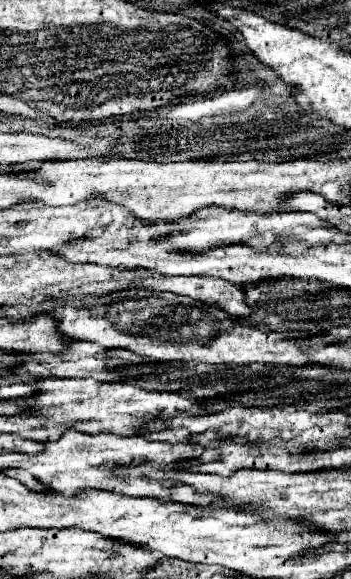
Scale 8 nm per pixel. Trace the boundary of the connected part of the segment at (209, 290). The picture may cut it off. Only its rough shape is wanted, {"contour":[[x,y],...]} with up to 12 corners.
{"contour":[[152,274],[142,288],[214,304],[244,322],[242,288],[218,278]]}

